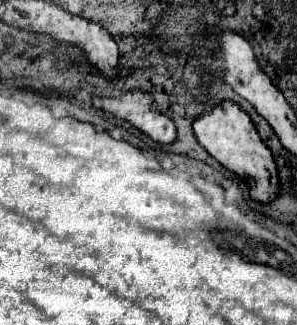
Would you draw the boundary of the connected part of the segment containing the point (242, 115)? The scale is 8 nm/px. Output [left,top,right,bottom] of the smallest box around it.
[193,100,279,202]

